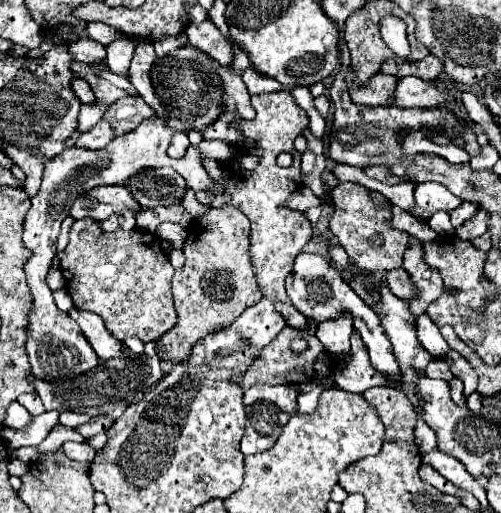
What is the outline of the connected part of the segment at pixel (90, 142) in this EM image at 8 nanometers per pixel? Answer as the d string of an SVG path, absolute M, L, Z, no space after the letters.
M99 121L93 129L81 133L75 141L77 147L83 147L83 149L103 149L109 141L113 141L113 129L111 125L105 125L105 121Z

